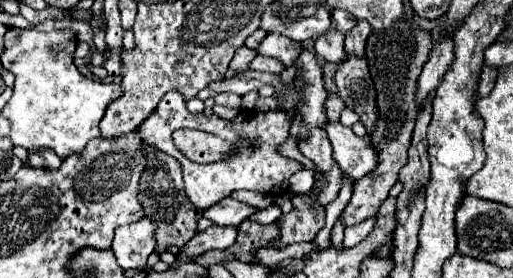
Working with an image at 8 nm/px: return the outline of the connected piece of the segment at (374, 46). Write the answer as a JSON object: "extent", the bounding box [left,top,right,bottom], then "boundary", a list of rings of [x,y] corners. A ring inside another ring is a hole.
{"extent":[342,19,432,225],"boundary":[[[398,19],[392,27],[370,33],[366,41],[366,61],[374,81],[376,107],[378,107],[378,121],[374,131],[370,133],[372,137],[370,143],[378,155],[378,165],[374,171],[354,181],[352,199],[342,213],[342,219],[346,225],[362,223],[364,219],[374,217],[378,213],[380,203],[388,197],[390,187],[398,181],[398,173],[408,161],[408,147],[412,143],[412,131],[414,131],[416,113],[418,113],[416,85],[422,73],[422,67],[428,61],[430,49],[432,49],[430,31],[418,27],[414,21],[408,21],[408,19]]]}

